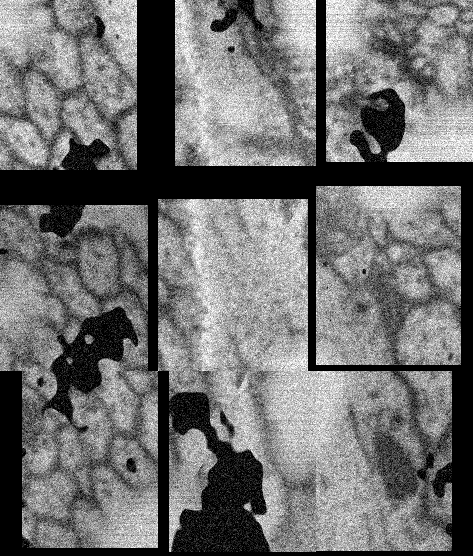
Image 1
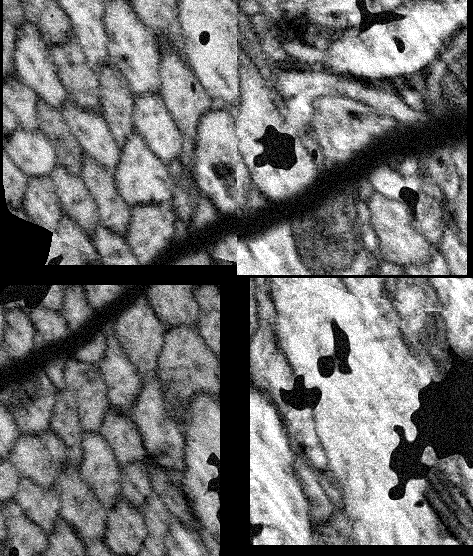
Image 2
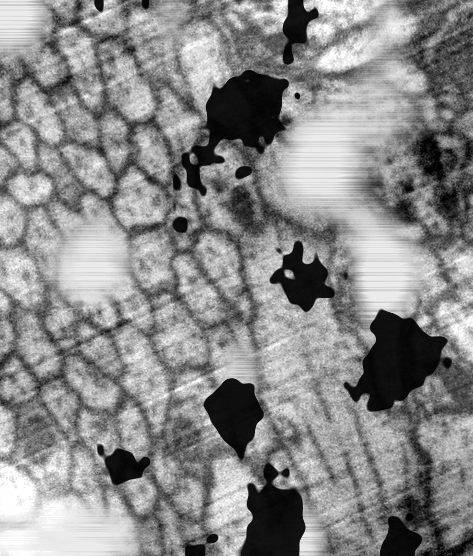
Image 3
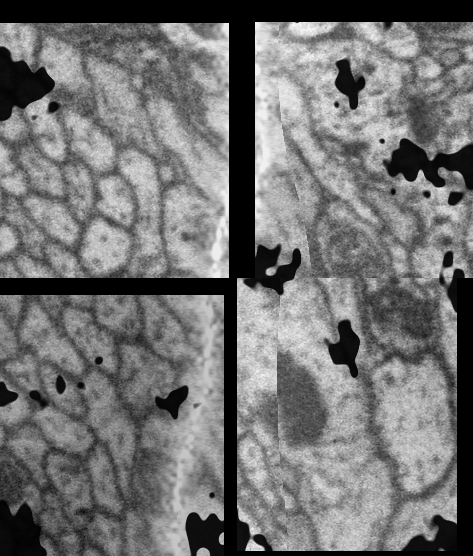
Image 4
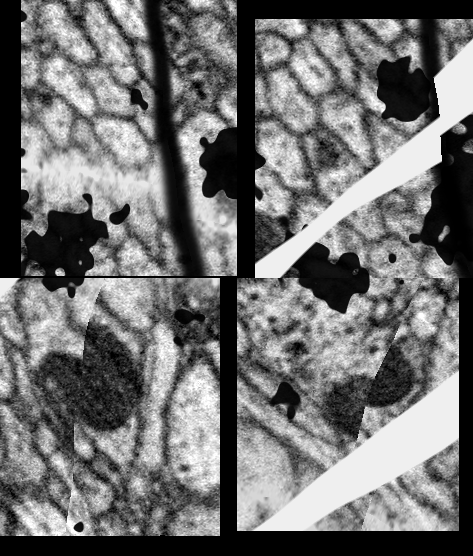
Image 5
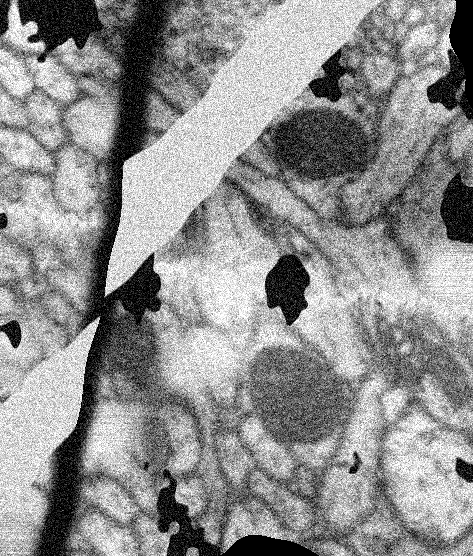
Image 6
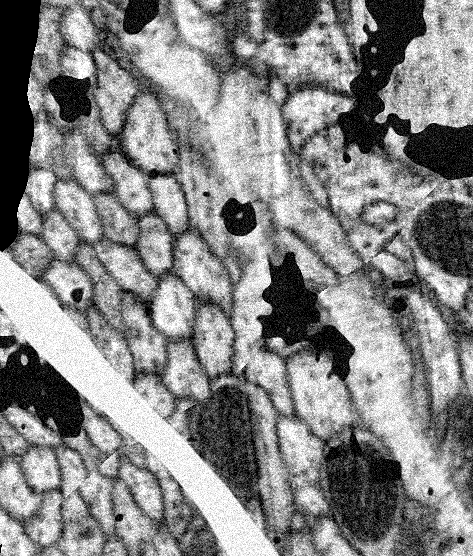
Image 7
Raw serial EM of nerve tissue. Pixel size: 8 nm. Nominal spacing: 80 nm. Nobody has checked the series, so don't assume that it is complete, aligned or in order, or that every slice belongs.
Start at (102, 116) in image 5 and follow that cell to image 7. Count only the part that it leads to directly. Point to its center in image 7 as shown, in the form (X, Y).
(121, 262)

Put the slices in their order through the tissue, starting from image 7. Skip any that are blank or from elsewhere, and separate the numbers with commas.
7, 6, 5, 4, 3, 2, 1

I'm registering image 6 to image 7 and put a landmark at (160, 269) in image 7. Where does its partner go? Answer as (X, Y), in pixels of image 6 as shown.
(61, 155)

